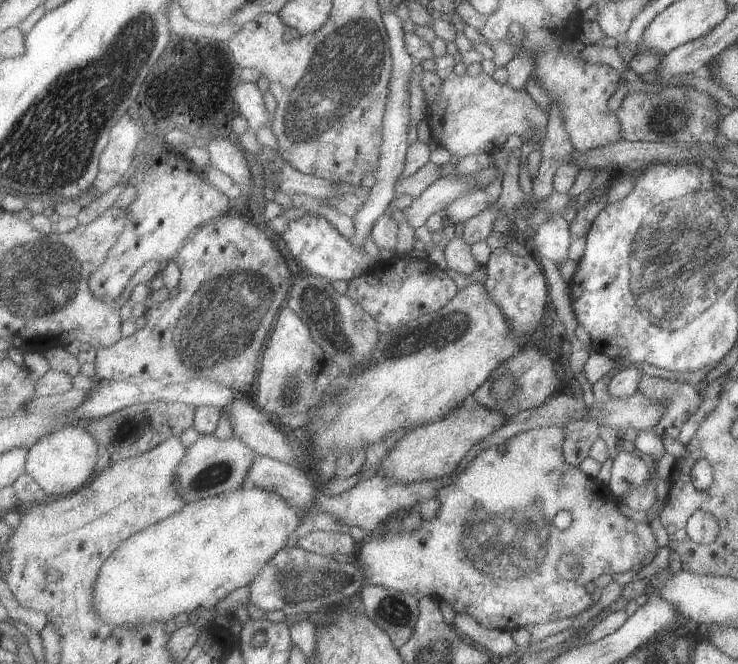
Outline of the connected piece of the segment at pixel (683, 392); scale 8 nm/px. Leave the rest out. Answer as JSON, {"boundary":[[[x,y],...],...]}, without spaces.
{"boundary":[[[644,373],[640,378],[639,391],[648,400],[656,400],[666,406],[662,418],[655,425],[655,433],[661,438],[668,436],[677,440],[682,426],[688,422],[692,414],[696,414],[696,410],[706,398],[709,385],[704,380],[694,385],[678,380],[672,382]]]}

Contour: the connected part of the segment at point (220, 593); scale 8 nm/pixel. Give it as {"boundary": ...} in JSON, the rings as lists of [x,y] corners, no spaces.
{"boundary":[[[242,487],[238,492],[188,503],[182,512],[135,534],[102,566],[94,592],[96,610],[106,622],[122,628],[133,628],[146,620],[164,622],[203,609],[215,610],[226,596],[252,584],[274,556],[291,545],[292,534],[304,524],[304,520],[297,507],[281,494],[262,488]]]}

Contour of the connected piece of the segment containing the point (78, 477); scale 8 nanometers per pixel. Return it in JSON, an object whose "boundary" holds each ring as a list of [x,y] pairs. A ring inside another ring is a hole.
{"boundary":[[[85,426],[66,427],[44,436],[32,447],[27,471],[44,487],[50,498],[67,497],[76,493],[98,474],[96,470],[98,458],[101,457],[100,450],[97,438]]]}

